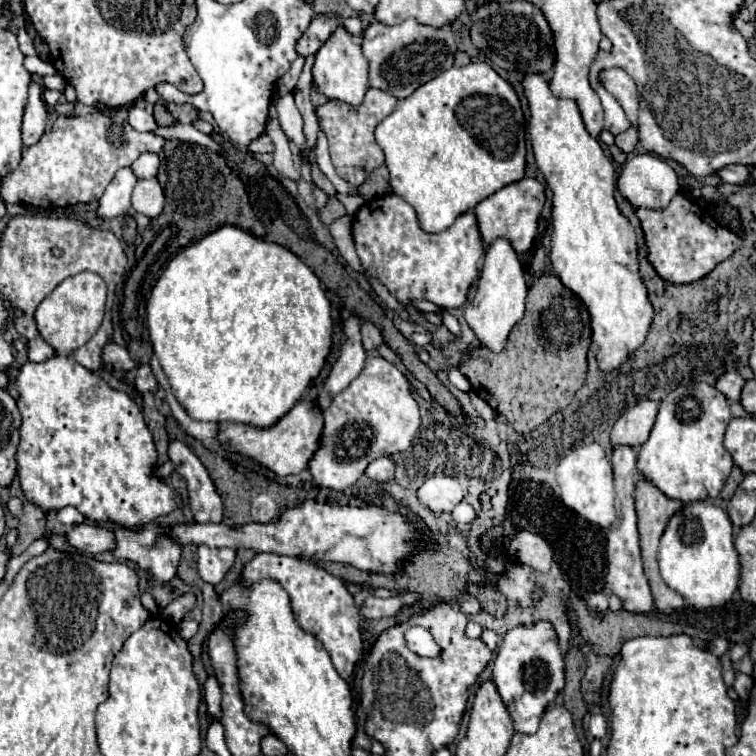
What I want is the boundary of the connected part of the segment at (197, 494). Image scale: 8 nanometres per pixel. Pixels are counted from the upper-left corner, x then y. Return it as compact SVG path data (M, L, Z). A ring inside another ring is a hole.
M170 441L168 457L174 471L180 473L188 485L190 509L196 523L222 523L224 505L200 459L180 441Z

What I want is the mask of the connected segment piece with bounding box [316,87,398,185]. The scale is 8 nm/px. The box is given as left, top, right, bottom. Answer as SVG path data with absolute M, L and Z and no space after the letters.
M370 87L366 91L364 103L358 107L352 107L348 103L340 103L340 101L328 101L326 105L316 109L316 115L320 117L320 127L326 131L328 141L330 141L332 163L344 181L348 181L352 185L360 185L366 181L366 177L376 167L384 165L384 153L374 139L374 129L380 121L384 121L394 111L396 103L398 103L398 99L392 97L390 93Z

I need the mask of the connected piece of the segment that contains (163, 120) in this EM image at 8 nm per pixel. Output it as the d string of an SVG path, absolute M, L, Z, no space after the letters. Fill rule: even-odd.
M156 103L156 105L154 105L154 119L156 119L156 123L162 125L162 127L170 127L170 125L174 125L174 117L172 116L172 113L170 113L162 103Z

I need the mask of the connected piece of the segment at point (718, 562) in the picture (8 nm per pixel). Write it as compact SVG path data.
M694 501L680 509L668 523L658 551L660 575L668 587L684 595L688 603L702 611L726 605L740 583L740 561L734 549L732 521L728 513L708 501Z

